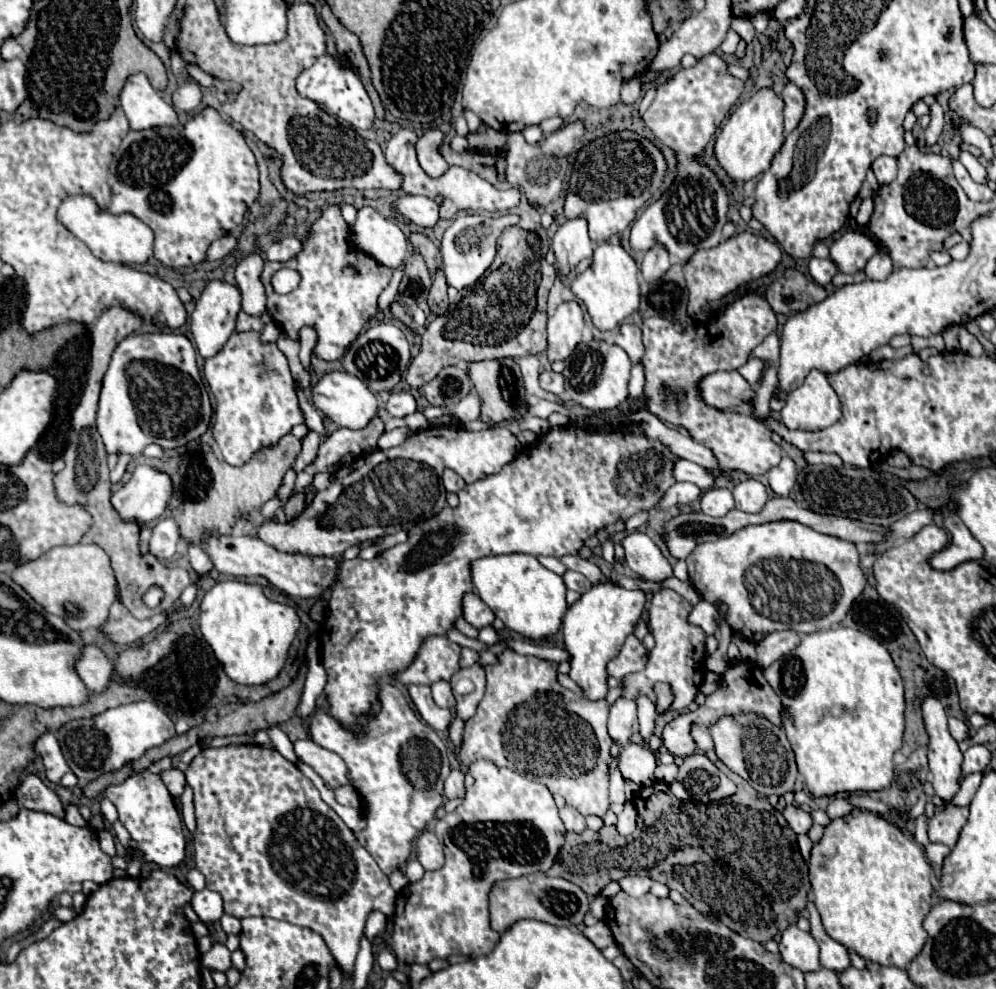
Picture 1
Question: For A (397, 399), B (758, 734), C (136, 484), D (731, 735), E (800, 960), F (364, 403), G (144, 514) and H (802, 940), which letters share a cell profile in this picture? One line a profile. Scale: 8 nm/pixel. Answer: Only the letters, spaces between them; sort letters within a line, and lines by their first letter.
A
B D
C G
E H
F

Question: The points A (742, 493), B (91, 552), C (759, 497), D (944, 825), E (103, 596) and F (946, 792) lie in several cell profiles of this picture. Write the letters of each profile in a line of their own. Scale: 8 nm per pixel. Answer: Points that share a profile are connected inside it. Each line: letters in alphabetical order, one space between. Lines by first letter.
A C
B E
D
F

